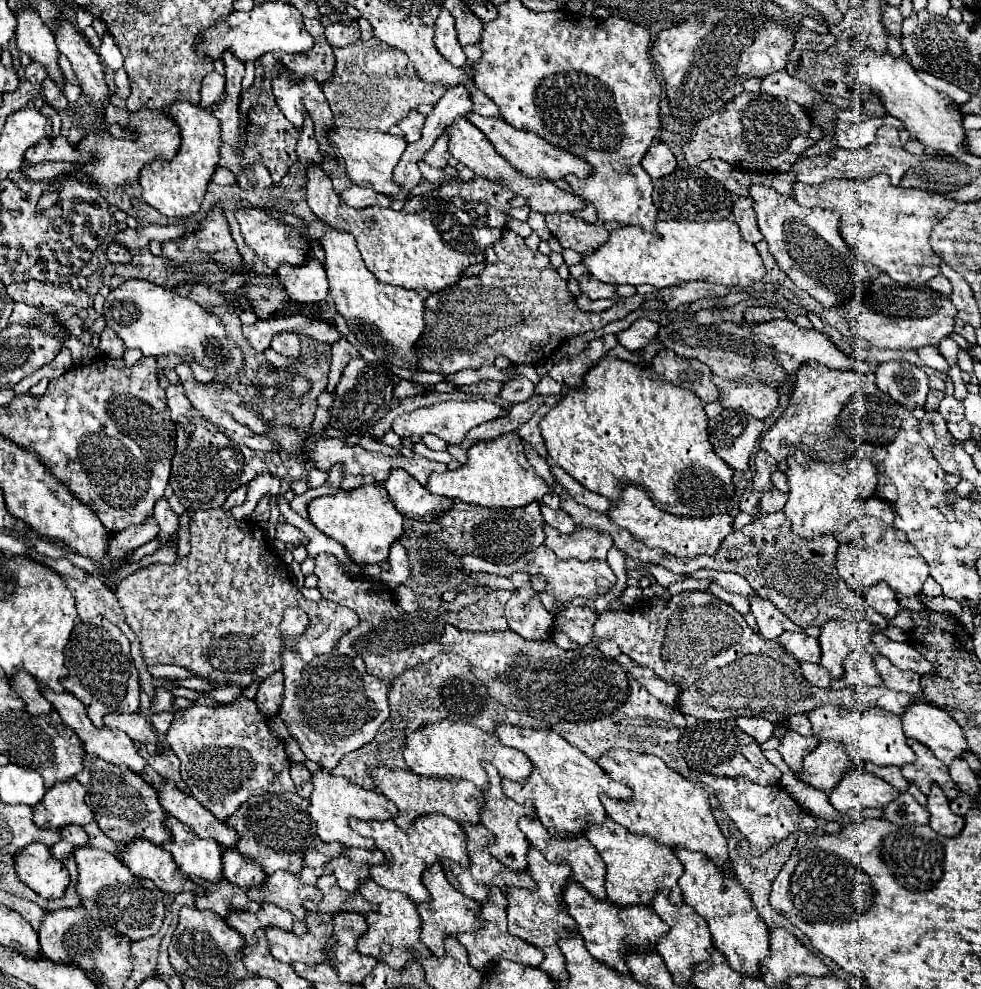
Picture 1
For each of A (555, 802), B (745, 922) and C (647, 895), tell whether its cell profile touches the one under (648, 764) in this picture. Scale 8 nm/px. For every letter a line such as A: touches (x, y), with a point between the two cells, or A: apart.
A: touches (610, 795)
B: touches (705, 855)
C: touches (639, 833)

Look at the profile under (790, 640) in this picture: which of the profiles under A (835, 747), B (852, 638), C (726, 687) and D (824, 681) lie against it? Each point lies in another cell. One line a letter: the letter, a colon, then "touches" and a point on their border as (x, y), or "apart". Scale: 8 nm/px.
A: apart
B: touches (820, 649)
C: touches (788, 651)
D: touches (810, 662)

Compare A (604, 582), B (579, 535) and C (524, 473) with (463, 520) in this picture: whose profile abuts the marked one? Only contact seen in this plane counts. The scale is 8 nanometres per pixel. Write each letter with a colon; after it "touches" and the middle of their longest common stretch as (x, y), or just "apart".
A: touches (526, 553)
B: touches (544, 534)
C: touches (496, 507)

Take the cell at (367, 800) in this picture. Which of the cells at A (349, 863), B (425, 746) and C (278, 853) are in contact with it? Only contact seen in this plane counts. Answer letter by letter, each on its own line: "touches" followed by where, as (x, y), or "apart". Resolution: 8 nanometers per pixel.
A: touches (359, 847)
B: apart
C: touches (311, 818)

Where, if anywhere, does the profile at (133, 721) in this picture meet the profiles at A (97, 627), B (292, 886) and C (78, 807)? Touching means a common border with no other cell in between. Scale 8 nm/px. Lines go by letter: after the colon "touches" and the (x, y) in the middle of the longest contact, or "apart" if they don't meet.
A: touches (115, 712)
B: apart
C: apart

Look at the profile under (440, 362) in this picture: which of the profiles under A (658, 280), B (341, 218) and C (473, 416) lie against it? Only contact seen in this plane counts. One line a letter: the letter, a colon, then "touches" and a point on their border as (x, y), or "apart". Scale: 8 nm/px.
A: touches (687, 281)
B: touches (445, 287)
C: apart

